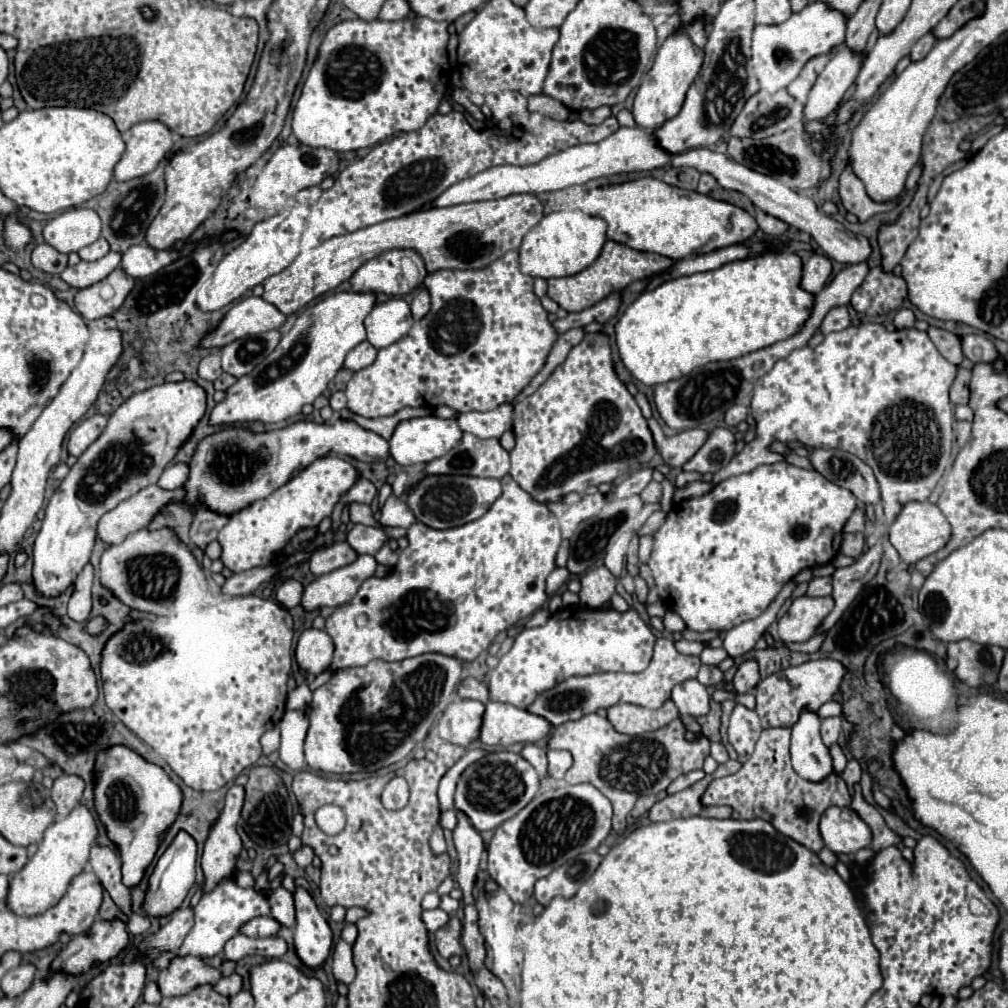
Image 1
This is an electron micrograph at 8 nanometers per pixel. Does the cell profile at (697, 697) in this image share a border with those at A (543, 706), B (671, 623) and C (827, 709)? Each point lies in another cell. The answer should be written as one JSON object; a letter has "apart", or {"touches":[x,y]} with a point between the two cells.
{"A":{"touches":[678,684]},"B":"apart","C":"apart"}

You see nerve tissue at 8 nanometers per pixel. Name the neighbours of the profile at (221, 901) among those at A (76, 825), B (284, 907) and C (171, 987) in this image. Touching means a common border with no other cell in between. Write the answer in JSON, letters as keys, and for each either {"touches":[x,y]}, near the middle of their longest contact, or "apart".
{"A":"apart","B":{"touches":[269,904]},"C":{"touches":[189,954]}}

